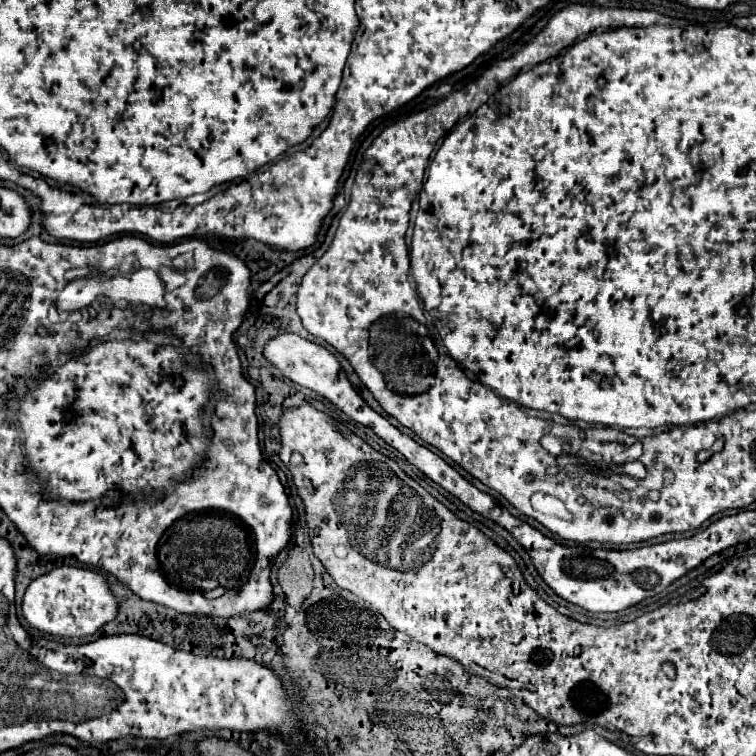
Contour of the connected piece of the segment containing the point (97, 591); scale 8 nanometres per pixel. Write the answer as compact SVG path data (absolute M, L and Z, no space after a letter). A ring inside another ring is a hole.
M59 567L35 579L23 597L25 621L45 633L59 637L87 637L99 631L109 619L117 615L117 599L107 587L107 579L95 571L79 567Z

